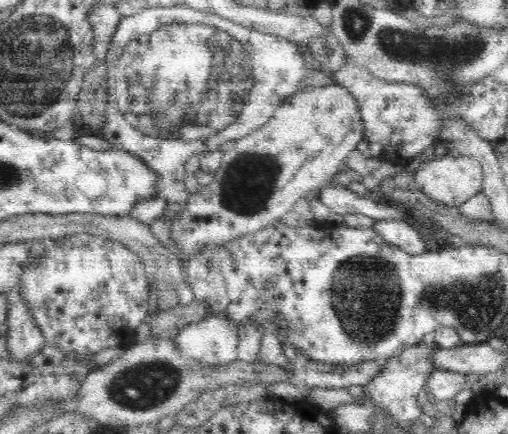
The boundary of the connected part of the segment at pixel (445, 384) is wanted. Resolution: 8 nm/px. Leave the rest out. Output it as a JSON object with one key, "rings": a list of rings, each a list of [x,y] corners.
{"rings":[[[433,370],[424,391],[431,393],[435,400],[449,401],[456,394],[468,391],[471,377],[448,370]]]}

